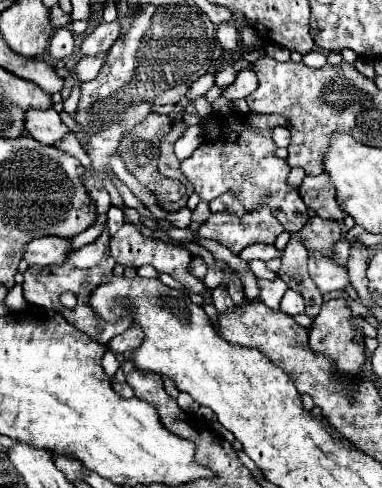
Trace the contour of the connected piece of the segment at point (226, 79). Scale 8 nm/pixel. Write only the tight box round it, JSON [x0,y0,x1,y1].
[215,66,235,88]

